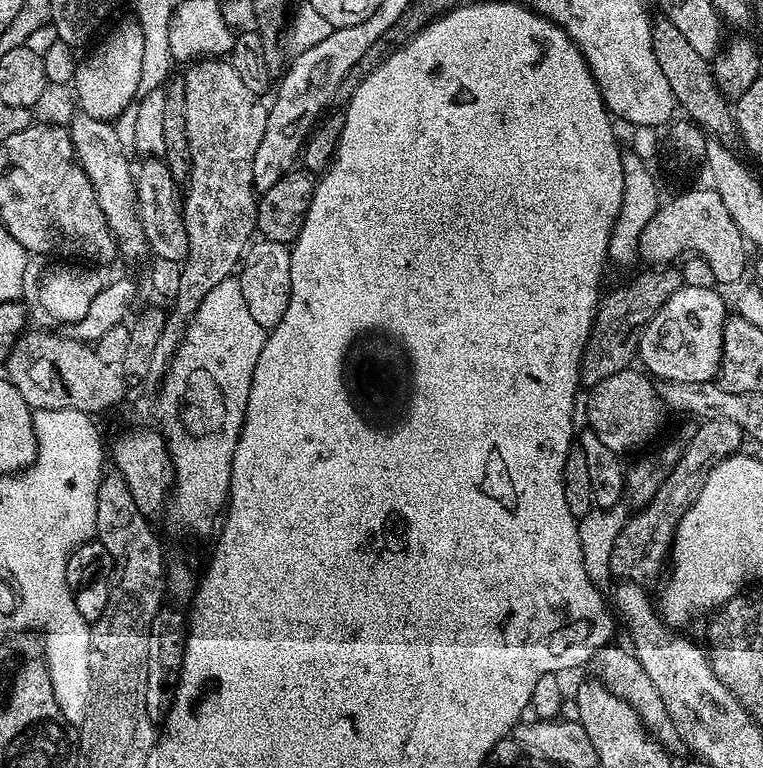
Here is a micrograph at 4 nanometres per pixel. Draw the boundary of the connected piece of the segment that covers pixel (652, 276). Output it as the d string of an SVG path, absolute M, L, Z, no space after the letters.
M652 266L632 280L632 284L624 284L613 292L605 291L600 297L600 307L596 310L596 321L592 324L592 333L588 345L584 347L584 361L580 364L581 385L597 386L603 379L610 378L618 371L626 371L633 367L640 350L640 335L646 325L652 321L654 314L662 310L670 294L674 294L682 286L682 272L676 266Z

